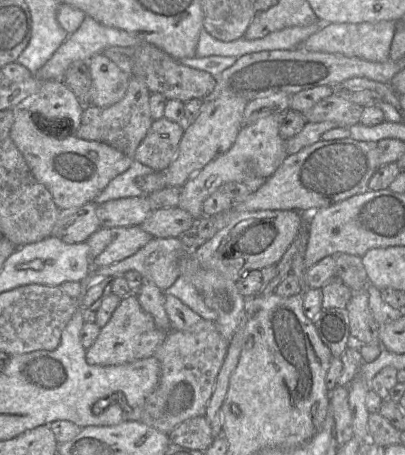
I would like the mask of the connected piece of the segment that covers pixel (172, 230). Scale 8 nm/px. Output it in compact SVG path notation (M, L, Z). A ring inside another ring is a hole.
M177 206L152 211L140 227L153 238L179 238L195 222L187 211Z

